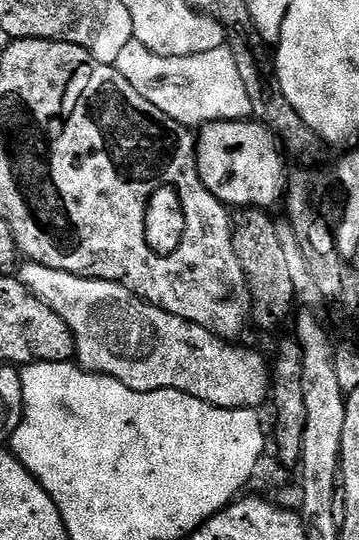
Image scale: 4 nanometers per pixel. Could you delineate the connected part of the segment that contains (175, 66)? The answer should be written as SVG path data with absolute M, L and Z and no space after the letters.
M133 39L125 43L114 66L153 107L161 107L179 125L202 127L208 121L241 121L252 116L249 91L245 91L245 82L237 71L237 59L230 48L188 57L162 57Z

